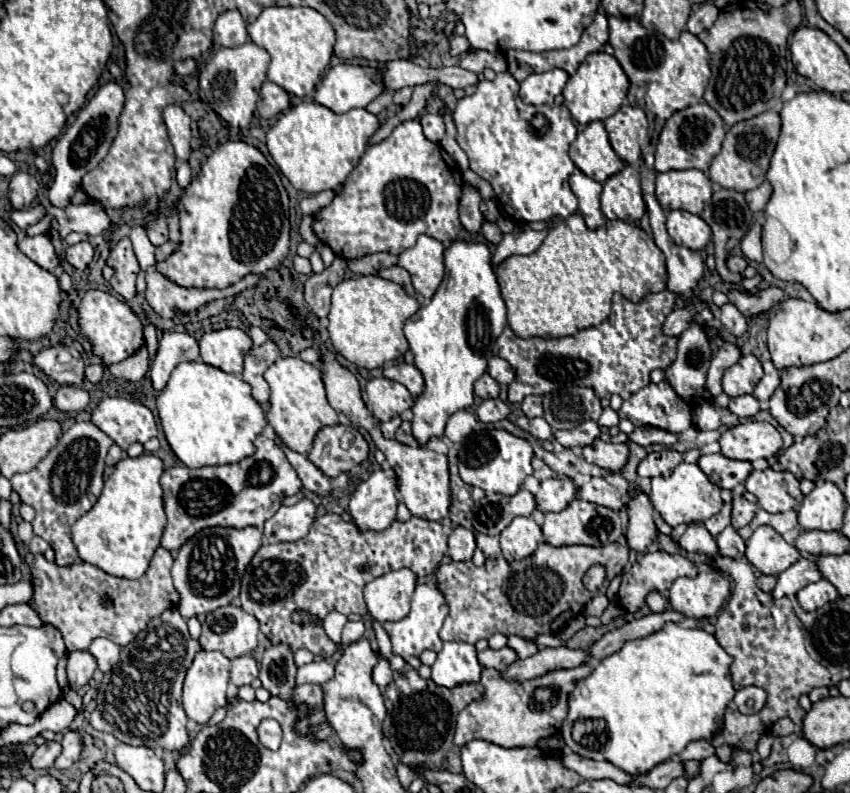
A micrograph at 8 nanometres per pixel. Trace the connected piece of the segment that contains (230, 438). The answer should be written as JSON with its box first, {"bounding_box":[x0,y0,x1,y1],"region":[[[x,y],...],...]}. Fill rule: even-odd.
{"bounding_box":[158,362,268,468],"region":[[[182,362],[158,394],[158,416],[172,452],[188,468],[224,466],[256,452],[254,438],[268,424],[264,410],[252,398],[250,386],[204,362]]]}

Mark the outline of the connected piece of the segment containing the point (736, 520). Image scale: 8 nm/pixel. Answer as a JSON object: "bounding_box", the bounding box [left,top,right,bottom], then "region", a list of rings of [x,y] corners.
{"bounding_box":[730,490,758,529],"region":[[[732,490],[730,494],[732,494],[731,524],[735,529],[739,529],[742,528],[742,526],[746,526],[746,524],[754,518],[758,506],[752,504],[752,502],[748,502],[748,500],[746,500],[740,492],[736,492],[736,490]]]}

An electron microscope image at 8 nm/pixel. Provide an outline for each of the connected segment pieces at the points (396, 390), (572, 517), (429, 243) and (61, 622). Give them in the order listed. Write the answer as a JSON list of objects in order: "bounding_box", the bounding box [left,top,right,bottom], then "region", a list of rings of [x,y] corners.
[{"bounding_box":[366,378,414,422],"region":[[[372,378],[366,384],[366,400],[368,400],[370,412],[380,422],[400,416],[414,402],[410,392],[402,384],[388,378]]]},{"bounding_box":[542,498,624,546],"region":[[[576,498],[568,504],[566,510],[556,512],[556,514],[554,512],[546,514],[546,520],[542,524],[542,534],[544,534],[544,540],[552,546],[568,546],[568,544],[606,546],[606,544],[618,542],[624,536],[624,526],[618,512]]]},{"bounding_box":[398,236,444,300],"region":[[[420,236],[412,248],[400,254],[398,266],[410,272],[416,294],[430,300],[444,278],[444,244],[432,236]]]},{"bounding_box":[26,546,180,652],"region":[[[162,546],[156,550],[148,572],[138,580],[110,576],[86,562],[60,568],[56,562],[48,562],[44,554],[28,554],[26,562],[34,576],[34,610],[42,622],[54,626],[62,634],[68,652],[88,648],[98,636],[126,646],[154,616],[160,616],[168,608],[176,608],[180,602],[170,574],[174,558]]]}]

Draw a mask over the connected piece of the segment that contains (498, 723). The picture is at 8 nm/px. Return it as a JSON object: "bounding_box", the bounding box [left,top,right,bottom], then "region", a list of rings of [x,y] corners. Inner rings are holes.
{"bounding_box":[454,664,592,748],"region":[[[584,664],[570,670],[552,670],[544,676],[518,682],[506,680],[502,672],[494,668],[484,668],[480,680],[484,694],[480,700],[472,700],[472,704],[458,714],[454,742],[464,746],[466,742],[480,738],[504,748],[536,746],[538,740],[560,732],[562,722],[568,716],[568,694],[574,690],[576,682],[588,678],[590,672],[592,668]]]}

